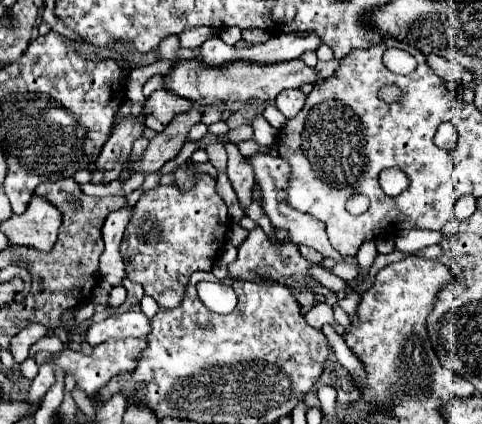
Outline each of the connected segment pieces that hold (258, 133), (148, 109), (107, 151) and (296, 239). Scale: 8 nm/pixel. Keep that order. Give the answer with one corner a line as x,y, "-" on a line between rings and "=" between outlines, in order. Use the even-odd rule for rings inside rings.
257,115
257,117
255,117
255,121
253,121
253,129
255,129
253,139
255,139
259,145
267,145
267,147
271,147
271,145
277,141
279,131
273,129
273,127
265,121
263,115
=
165,89
153,91
151,97
143,105
145,125
159,133
161,129
165,129
173,121
175,115
179,115
191,107
193,107
193,103
189,99
177,97
171,91
165,91
=
125,117
115,131
111,133
111,137
107,139
107,143
103,145
97,161
95,161
95,169
97,171
105,171
109,175
117,175
119,167
123,167
123,163
129,159
131,147
135,143
135,139
139,139
143,135
143,117
=
259,153
255,157
249,159
253,169
255,169
255,181
261,185
261,193
263,193
263,211
267,213
267,217
271,219
273,225
277,225
279,229
287,229
289,231
289,237
295,245
309,245
313,249
317,249
319,253
323,253
323,257
333,257
337,259
339,263
345,263
345,261
353,261
353,257
341,257
329,243
327,239
327,233
325,233
325,225
321,225
321,221
317,221
315,217
309,217
307,213
301,213
293,207
287,205
285,197
287,197
287,185
289,185
289,163
283,161
281,157
271,157
271,155
265,155
265,153

